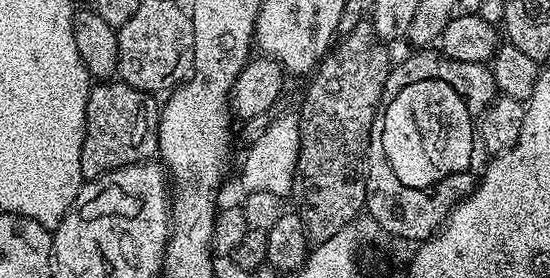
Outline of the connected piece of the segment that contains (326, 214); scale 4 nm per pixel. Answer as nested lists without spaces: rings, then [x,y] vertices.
[[[373,23],[358,24],[347,36],[341,37],[309,77],[302,109],[296,112],[300,122],[300,150],[294,171],[293,207],[304,222],[306,238],[311,245],[327,242],[337,231],[348,226],[366,207],[366,153],[370,146],[372,122],[384,94],[384,82],[392,67],[390,52],[374,33]]]

